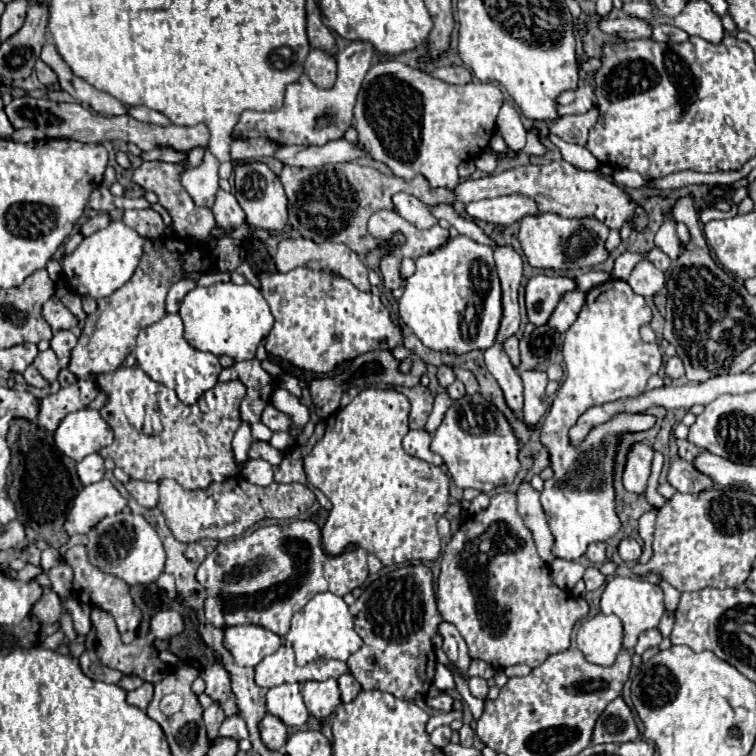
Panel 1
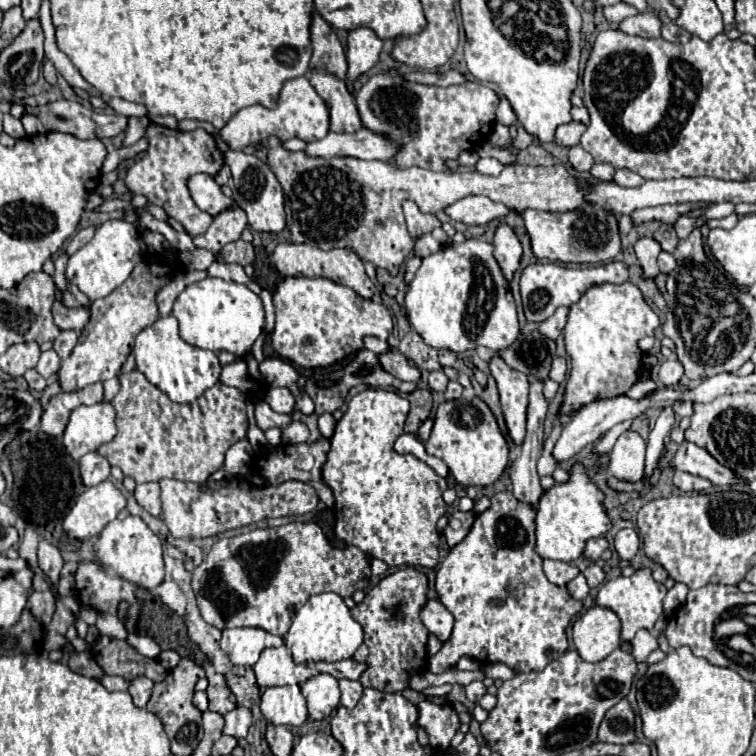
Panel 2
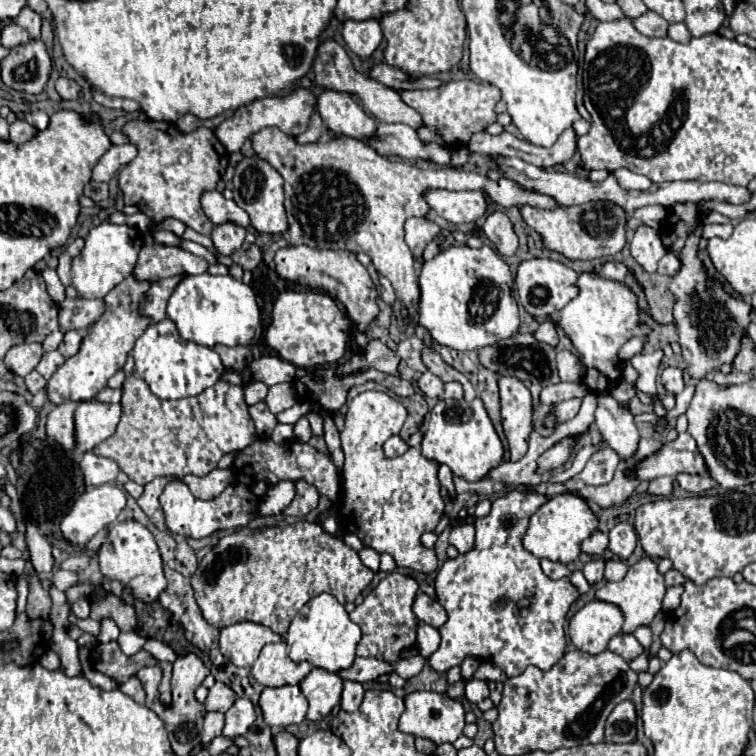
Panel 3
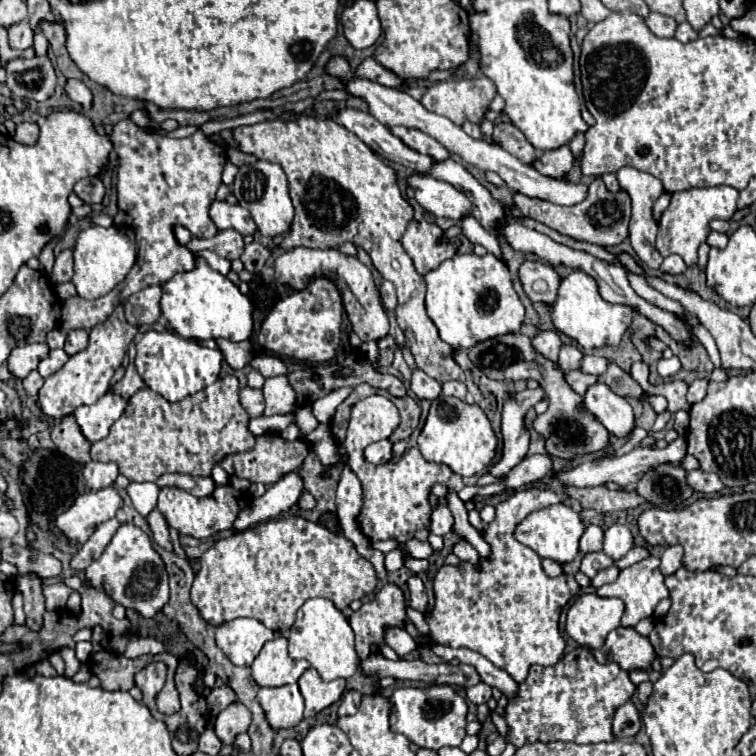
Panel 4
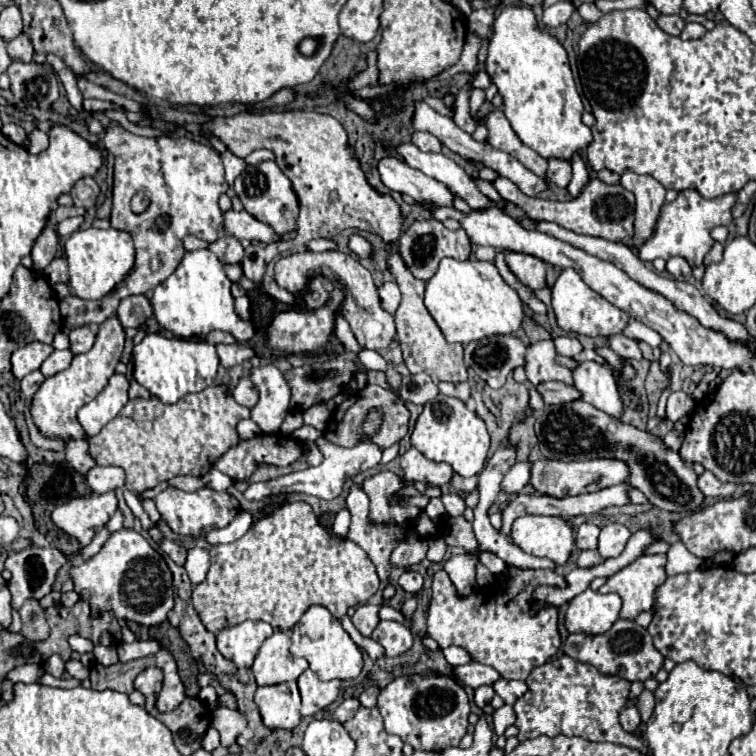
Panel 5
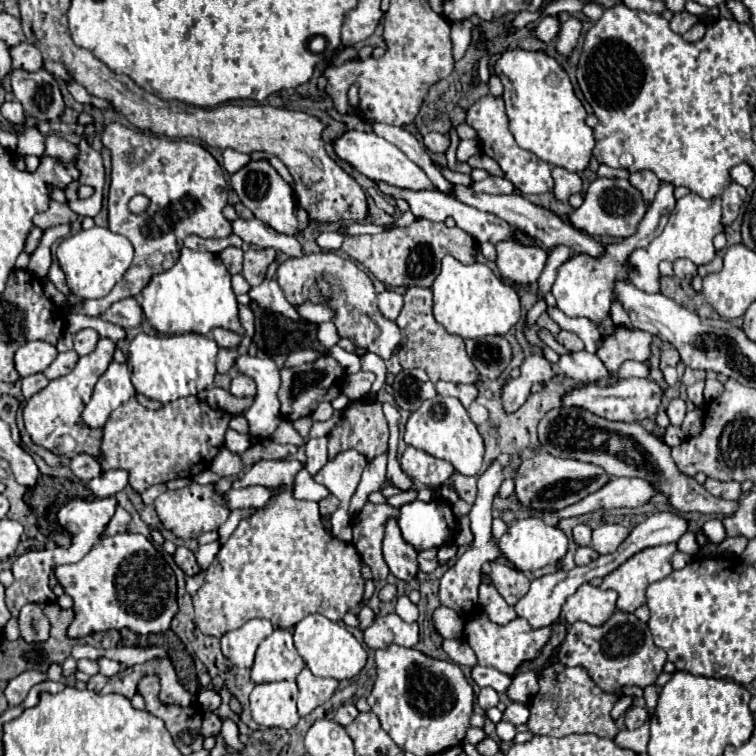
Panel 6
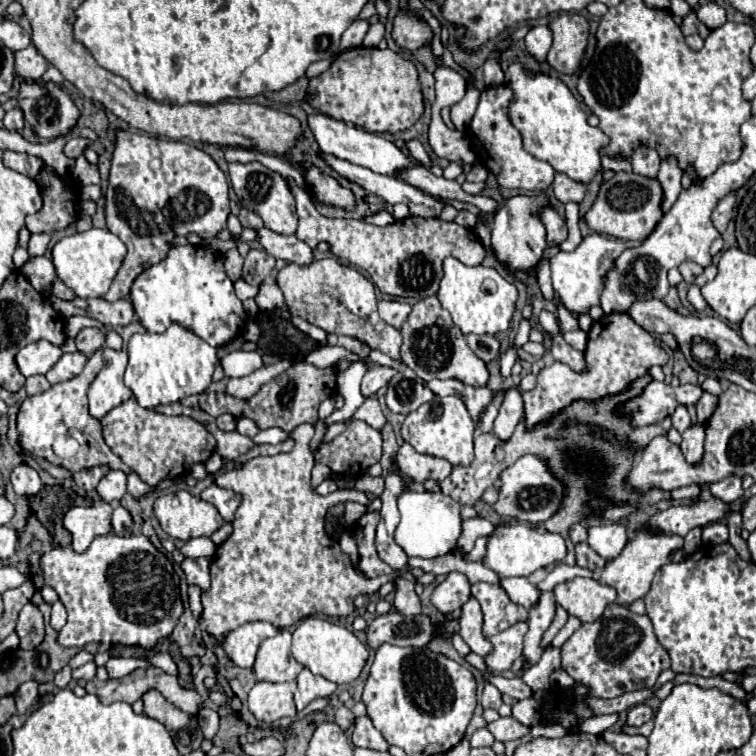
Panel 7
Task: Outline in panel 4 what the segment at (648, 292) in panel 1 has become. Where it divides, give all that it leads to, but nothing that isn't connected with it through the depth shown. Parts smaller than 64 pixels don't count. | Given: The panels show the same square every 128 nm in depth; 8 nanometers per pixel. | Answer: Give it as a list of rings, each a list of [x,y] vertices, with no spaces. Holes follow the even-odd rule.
[[[622,168],[618,174],[618,182],[620,182],[620,188],[626,190],[632,198],[632,220],[630,220],[630,244],[634,248],[634,252],[638,254],[638,258],[642,262],[646,262],[650,268],[660,268],[662,264],[662,256],[656,252],[654,248],[654,240],[656,240],[656,232],[658,232],[658,222],[656,218],[652,216],[652,206],[654,202],[664,194],[664,188],[662,188],[662,182],[658,178],[654,178],[652,174],[648,172],[642,172],[642,170],[636,170],[636,168]]]

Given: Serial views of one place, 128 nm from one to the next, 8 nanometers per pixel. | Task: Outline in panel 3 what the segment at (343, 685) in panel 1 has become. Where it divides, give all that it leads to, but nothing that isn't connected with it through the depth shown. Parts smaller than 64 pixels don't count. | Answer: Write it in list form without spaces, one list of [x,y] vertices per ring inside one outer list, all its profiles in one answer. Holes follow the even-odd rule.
[[[344,680],[344,692],[342,692],[342,710],[346,712],[356,712],[362,704],[364,698],[364,688],[360,682],[352,682],[352,680]]]

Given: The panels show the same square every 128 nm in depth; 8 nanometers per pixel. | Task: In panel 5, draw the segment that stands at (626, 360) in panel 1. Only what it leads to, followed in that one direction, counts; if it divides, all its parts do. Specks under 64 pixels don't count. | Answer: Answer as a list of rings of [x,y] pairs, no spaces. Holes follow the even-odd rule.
[[[566,268],[560,272],[558,280],[552,286],[552,308],[556,312],[558,326],[562,330],[578,332],[578,334],[588,334],[588,336],[610,336],[622,332],[624,324],[628,322],[628,314],[624,310],[618,310],[612,306],[606,298],[596,294],[574,268]],[[522,516],[514,520],[510,540],[526,554],[566,564],[574,546],[574,528],[564,518]]]

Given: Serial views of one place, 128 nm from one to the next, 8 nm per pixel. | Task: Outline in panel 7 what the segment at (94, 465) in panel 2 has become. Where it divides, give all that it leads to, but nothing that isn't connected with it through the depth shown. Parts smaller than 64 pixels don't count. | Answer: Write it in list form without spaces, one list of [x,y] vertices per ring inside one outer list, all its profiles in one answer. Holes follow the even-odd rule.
[[[110,470],[108,476],[104,476],[104,480],[100,480],[96,490],[106,502],[120,500],[126,494],[126,474],[120,470],[116,470],[116,472]]]

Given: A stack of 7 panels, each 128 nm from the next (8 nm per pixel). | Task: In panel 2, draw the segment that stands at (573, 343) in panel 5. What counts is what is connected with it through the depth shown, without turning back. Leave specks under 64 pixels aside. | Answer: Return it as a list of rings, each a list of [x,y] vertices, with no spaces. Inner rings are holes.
[[[554,358],[554,362],[552,362],[552,370],[550,370],[550,378],[562,384],[562,382],[566,380],[566,372],[568,372],[566,358]]]

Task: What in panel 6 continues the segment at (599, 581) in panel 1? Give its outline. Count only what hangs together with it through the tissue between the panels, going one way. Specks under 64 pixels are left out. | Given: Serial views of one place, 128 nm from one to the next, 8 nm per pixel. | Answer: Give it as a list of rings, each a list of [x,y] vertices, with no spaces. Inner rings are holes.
[[[580,546],[580,548],[576,550],[576,556],[574,556],[574,558],[576,558],[576,564],[578,564],[578,566],[584,566],[584,564],[596,560],[596,558],[598,558],[598,552],[592,550],[590,546]]]

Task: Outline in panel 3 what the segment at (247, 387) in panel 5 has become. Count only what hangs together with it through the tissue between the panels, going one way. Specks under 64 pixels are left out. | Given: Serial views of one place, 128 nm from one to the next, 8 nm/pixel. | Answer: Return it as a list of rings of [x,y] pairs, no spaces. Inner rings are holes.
[[[258,402],[258,404],[252,404],[250,406],[250,416],[256,424],[256,432],[258,436],[270,436],[274,426],[278,424],[276,422],[276,416],[272,412],[268,412],[268,406],[266,402]]]

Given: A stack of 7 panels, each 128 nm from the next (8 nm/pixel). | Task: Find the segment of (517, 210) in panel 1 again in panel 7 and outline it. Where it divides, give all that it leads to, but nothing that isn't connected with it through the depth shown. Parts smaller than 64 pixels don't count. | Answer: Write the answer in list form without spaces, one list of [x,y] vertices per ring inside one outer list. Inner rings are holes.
[[[308,114],[308,126],[310,126],[310,130],[312,130],[312,134],[314,134],[318,146],[320,146],[324,152],[334,154],[336,158],[348,160],[348,162],[352,162],[352,164],[370,168],[372,172],[396,176],[396,168],[410,168],[410,166],[414,166],[390,140],[386,140],[386,138],[380,136],[380,134],[366,132],[366,130],[356,128],[356,126],[352,126],[352,124],[334,120],[334,118],[326,116],[326,114]]]

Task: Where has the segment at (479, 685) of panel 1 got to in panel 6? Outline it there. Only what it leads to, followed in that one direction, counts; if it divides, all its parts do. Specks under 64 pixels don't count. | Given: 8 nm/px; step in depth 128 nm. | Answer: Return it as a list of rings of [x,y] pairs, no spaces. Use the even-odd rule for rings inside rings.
[[[482,688],[478,694],[478,704],[482,710],[488,710],[498,704],[498,692],[494,688]]]

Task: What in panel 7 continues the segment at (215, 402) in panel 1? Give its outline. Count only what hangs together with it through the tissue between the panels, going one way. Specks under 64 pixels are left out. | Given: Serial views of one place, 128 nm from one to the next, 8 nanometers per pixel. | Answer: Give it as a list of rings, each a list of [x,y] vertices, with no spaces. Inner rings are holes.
[[[136,398],[116,406],[102,418],[102,436],[110,450],[150,486],[166,478],[172,480],[180,474],[188,474],[192,462],[206,462],[216,448],[214,436],[200,422],[188,416],[166,416],[140,408]]]

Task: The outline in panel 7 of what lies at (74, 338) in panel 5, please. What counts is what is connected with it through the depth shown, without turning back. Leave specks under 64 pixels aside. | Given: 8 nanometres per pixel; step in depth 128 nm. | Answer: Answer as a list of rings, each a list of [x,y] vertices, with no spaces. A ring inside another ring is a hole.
[[[84,328],[76,336],[76,348],[86,356],[92,356],[102,346],[104,346],[104,332],[100,328]]]

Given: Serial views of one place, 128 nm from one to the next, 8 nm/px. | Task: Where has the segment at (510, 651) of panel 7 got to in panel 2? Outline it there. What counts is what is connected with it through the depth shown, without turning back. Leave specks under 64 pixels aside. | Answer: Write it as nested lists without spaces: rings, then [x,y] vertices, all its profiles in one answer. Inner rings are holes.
[[[504,490],[492,496],[492,506],[478,514],[468,536],[450,550],[444,562],[438,566],[436,574],[436,592],[440,602],[454,616],[454,628],[450,638],[442,644],[440,652],[430,656],[428,670],[434,674],[442,674],[462,658],[470,656],[482,664],[502,662],[514,672],[530,672],[544,670],[552,660],[558,660],[566,648],[566,628],[582,610],[582,602],[572,598],[564,586],[556,586],[548,582],[542,570],[542,558],[534,552],[534,516],[536,510],[530,504],[524,504],[512,496],[512,492]]]

